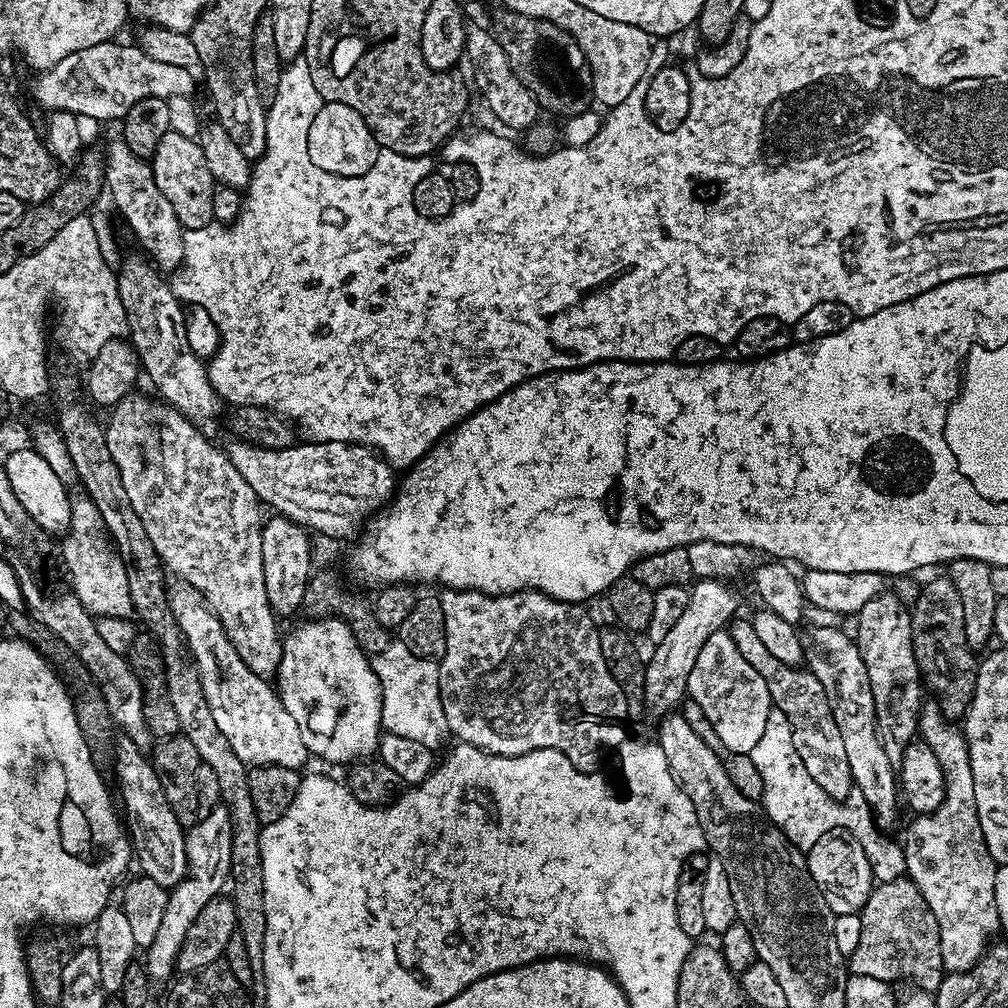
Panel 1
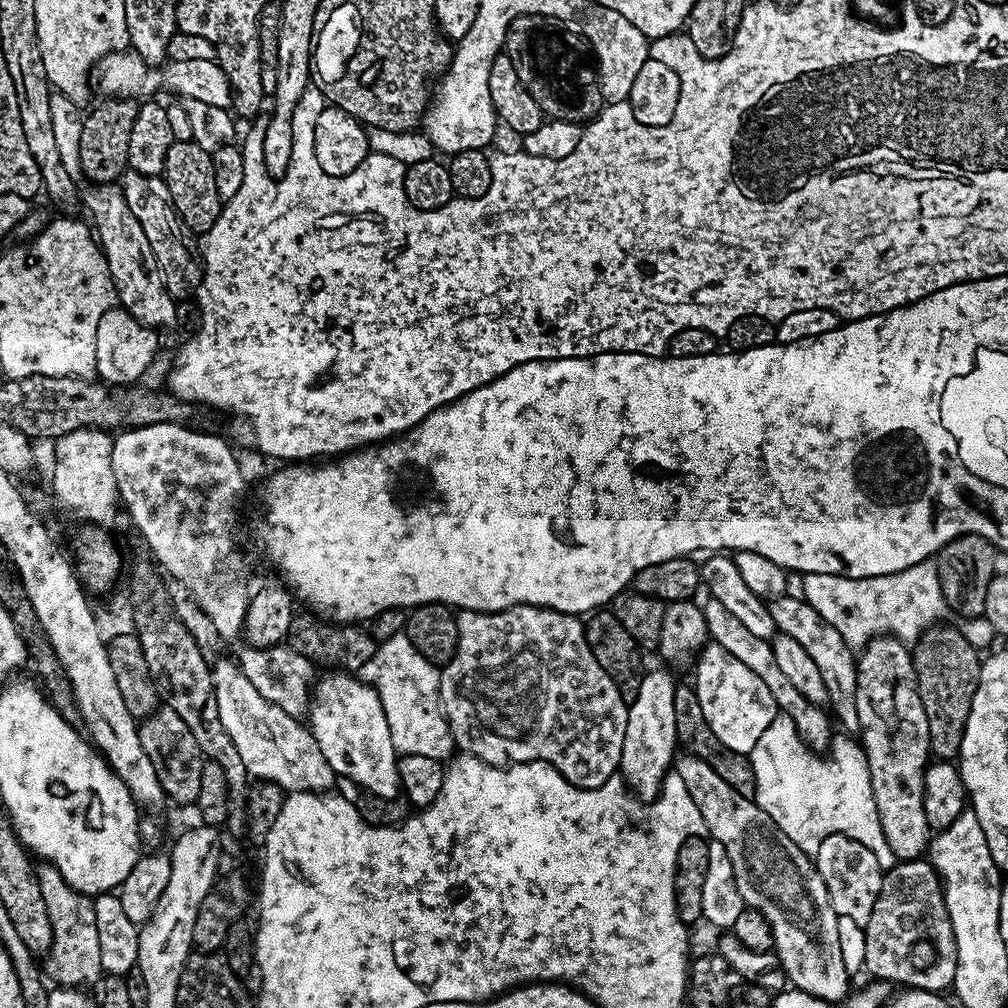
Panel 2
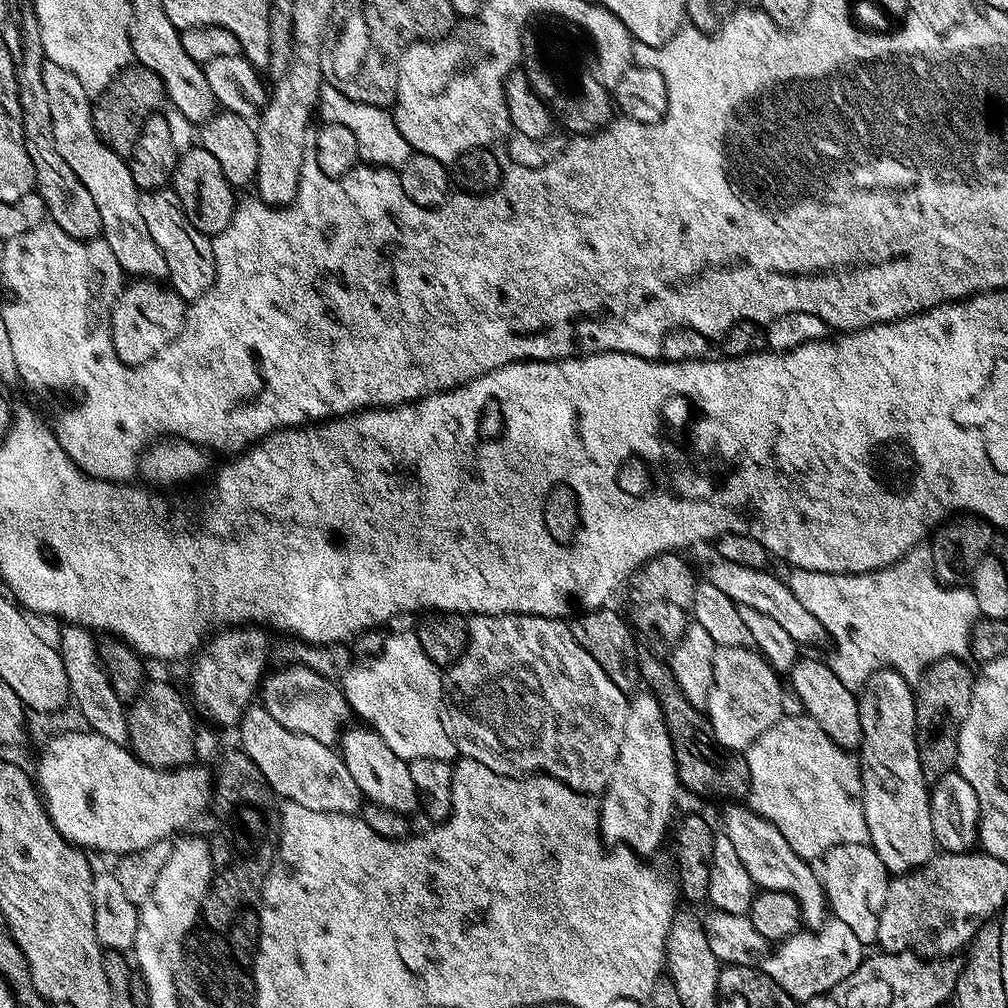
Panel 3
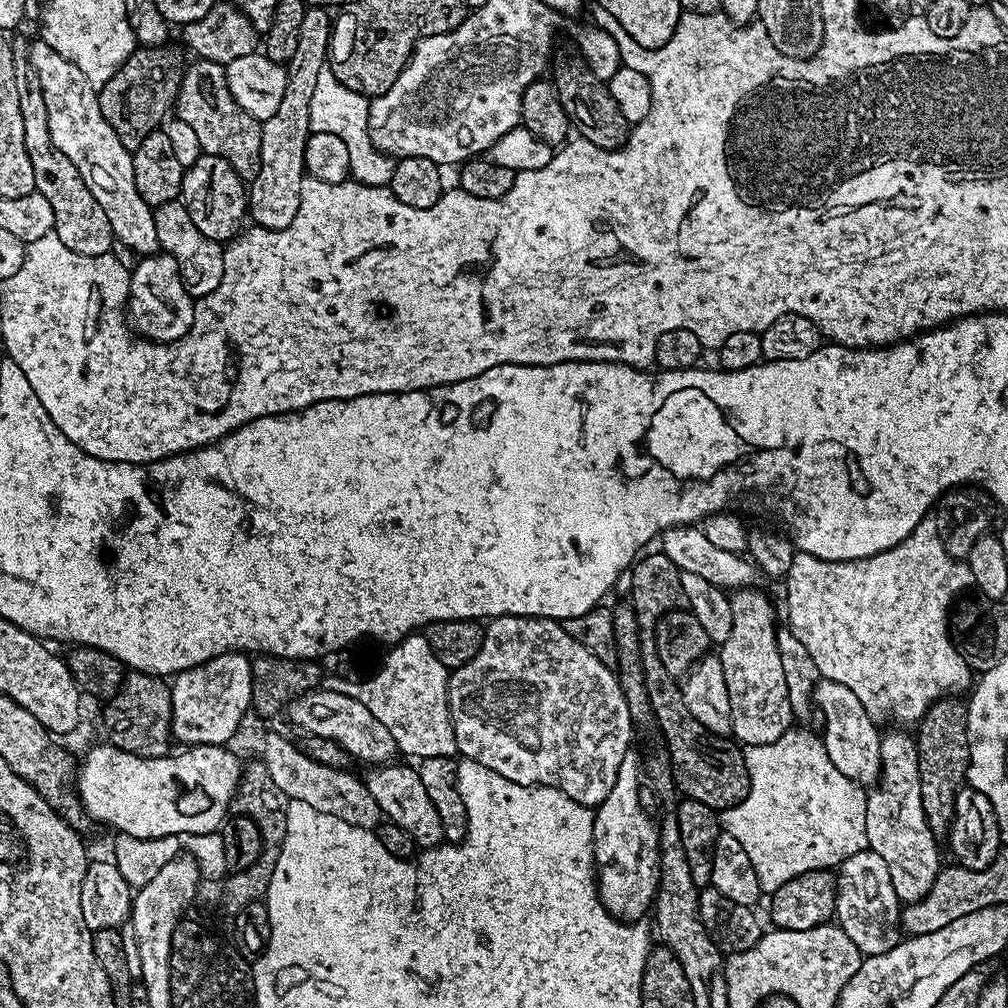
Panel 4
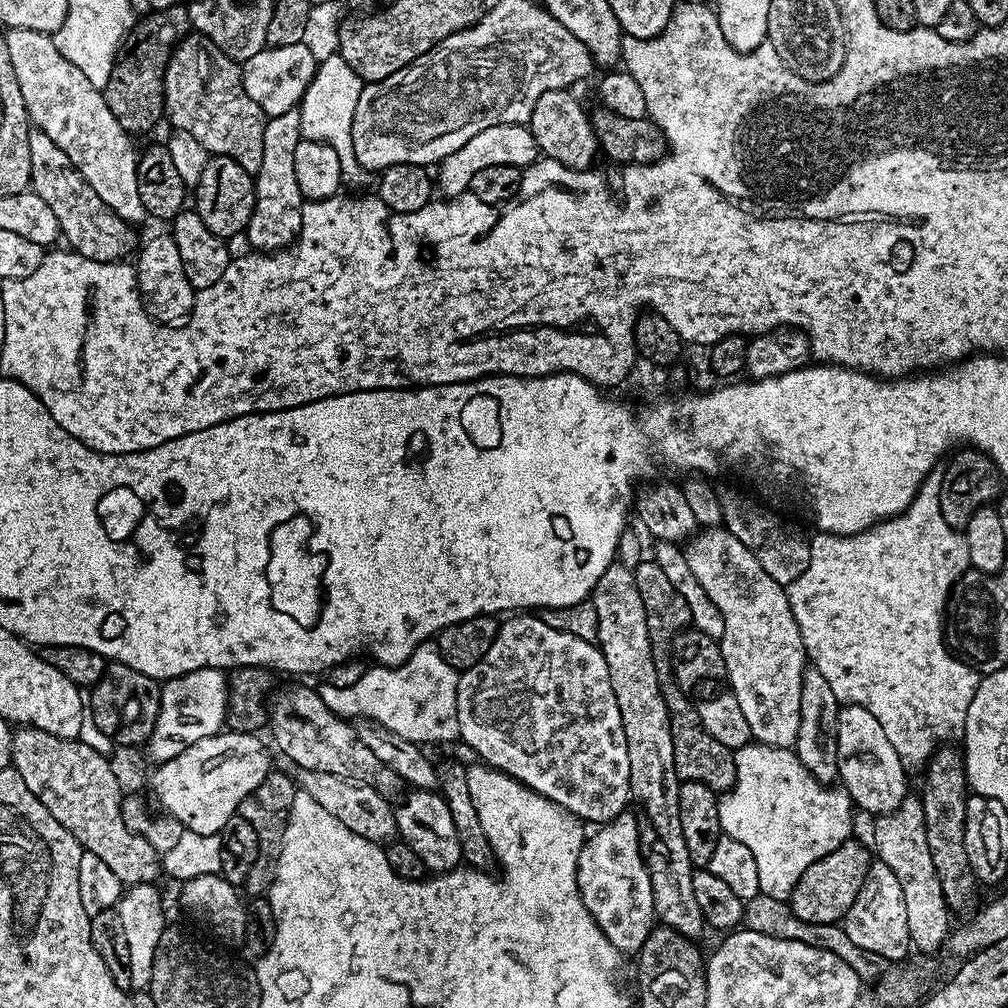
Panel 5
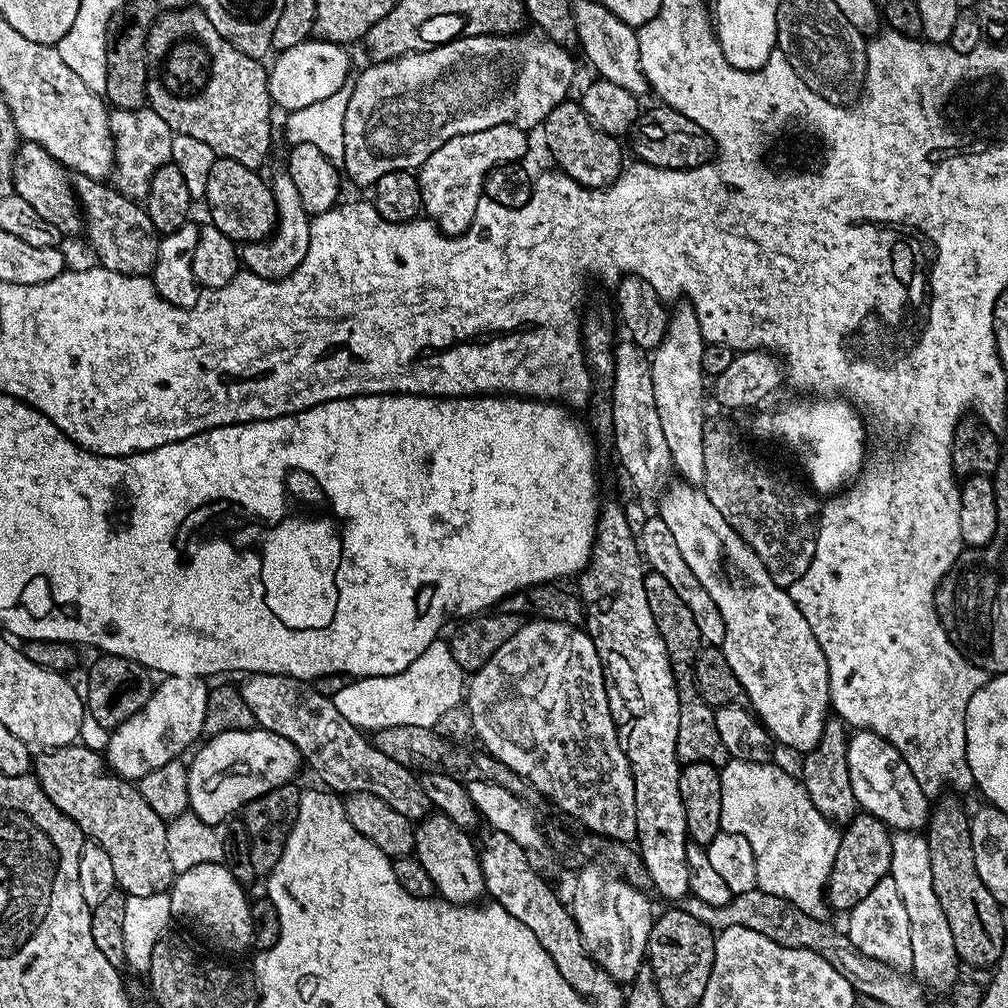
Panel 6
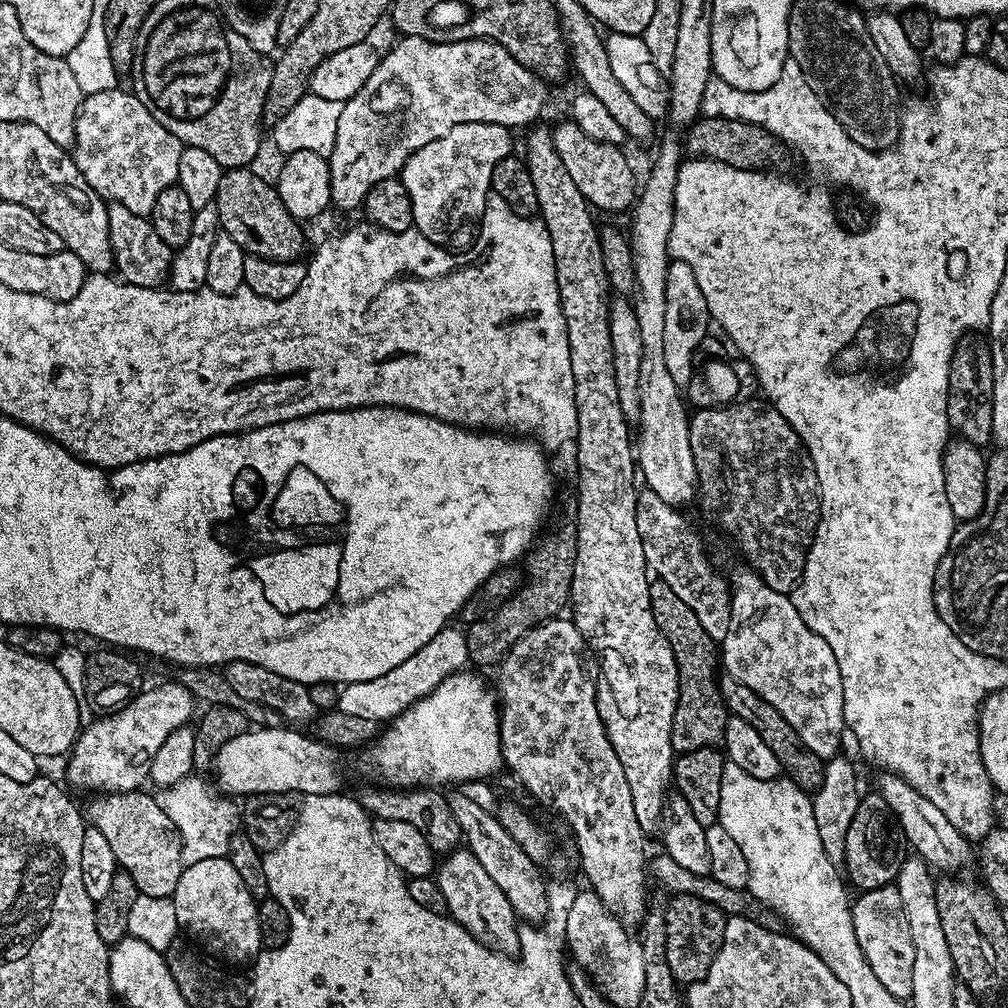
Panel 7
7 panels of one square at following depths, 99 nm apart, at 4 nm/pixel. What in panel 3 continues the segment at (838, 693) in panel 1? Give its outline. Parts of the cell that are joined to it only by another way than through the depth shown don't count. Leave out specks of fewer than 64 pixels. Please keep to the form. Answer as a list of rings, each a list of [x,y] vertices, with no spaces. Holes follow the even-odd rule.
[[[719,558],[713,561],[708,568],[707,583],[718,586],[726,598],[730,598],[740,608],[758,610],[758,614],[768,615],[773,622],[778,622],[778,626],[782,626],[782,630],[786,630],[786,634],[790,634],[790,638],[794,638],[798,646],[825,643],[826,633],[822,622],[818,622],[818,618],[814,618],[814,614],[810,614],[810,610],[806,610],[798,598],[794,598],[787,579],[779,580],[774,573],[764,568],[738,566],[738,562],[726,562]]]

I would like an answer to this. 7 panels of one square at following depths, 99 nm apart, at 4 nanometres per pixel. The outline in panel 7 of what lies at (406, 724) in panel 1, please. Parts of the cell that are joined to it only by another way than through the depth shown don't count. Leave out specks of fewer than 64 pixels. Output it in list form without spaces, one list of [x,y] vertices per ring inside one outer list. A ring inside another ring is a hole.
[[[449,626],[434,634],[434,638],[430,638],[430,642],[422,646],[422,650],[406,658],[402,666],[394,666],[394,670],[373,680],[343,685],[338,692],[339,711],[354,714],[358,718],[391,722],[414,702],[418,702],[423,696],[429,696],[445,678],[461,671],[468,663],[468,647],[464,632],[455,626]]]

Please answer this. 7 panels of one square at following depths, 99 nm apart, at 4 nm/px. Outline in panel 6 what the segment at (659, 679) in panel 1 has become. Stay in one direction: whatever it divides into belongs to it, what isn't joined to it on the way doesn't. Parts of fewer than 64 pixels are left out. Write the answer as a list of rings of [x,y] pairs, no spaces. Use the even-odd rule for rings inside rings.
[[[585,866],[575,878],[576,889],[572,892],[570,911],[588,953],[596,959],[598,966],[602,966],[602,970],[606,970],[615,980],[635,980],[646,964],[648,939],[654,919],[652,904],[648,901],[649,893],[640,891],[618,876],[608,877],[600,866]]]

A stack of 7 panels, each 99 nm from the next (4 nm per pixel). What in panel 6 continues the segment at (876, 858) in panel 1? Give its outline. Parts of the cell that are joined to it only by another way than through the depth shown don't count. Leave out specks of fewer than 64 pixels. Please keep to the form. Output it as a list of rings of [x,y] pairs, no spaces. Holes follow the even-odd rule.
[[[729,759],[720,768],[722,782],[723,831],[738,834],[750,842],[758,866],[756,887],[792,902],[799,910],[824,920],[830,912],[826,903],[828,879],[838,854],[840,832],[814,806],[803,783],[776,762],[759,764]]]

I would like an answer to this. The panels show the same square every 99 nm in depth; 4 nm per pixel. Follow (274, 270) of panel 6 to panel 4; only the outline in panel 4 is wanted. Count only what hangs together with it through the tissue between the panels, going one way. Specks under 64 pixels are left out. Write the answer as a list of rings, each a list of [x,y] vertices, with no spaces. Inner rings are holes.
[[[309,7],[305,11],[302,18],[302,34],[298,34],[298,50],[294,50],[294,58],[290,58],[286,65],[286,94],[282,94],[282,102],[278,110],[274,110],[274,118],[263,121],[260,130],[260,169],[250,182],[247,210],[251,223],[257,228],[282,230],[290,226],[290,222],[294,222],[294,214],[298,214],[302,182],[306,175],[304,151],[310,135],[310,97],[314,95],[318,74],[326,67],[333,31],[334,20],[331,15],[328,17],[326,9]]]

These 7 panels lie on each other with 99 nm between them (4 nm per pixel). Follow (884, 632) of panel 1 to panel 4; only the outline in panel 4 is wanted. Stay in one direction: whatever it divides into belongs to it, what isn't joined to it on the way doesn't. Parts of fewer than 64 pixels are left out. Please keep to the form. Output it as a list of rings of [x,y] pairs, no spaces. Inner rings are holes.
[[[885,731],[880,737],[882,766],[878,786],[868,792],[866,802],[866,838],[868,848],[886,862],[894,890],[905,905],[918,902],[934,886],[940,873],[938,838],[926,822],[922,808],[922,782],[918,770],[915,739],[904,732]]]

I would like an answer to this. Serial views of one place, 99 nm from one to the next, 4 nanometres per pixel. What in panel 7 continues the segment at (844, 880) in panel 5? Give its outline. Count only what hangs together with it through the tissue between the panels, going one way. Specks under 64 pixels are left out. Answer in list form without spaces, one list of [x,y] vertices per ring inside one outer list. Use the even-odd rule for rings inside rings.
[[[872,790],[869,796],[868,793],[861,795],[854,822],[850,822],[850,831],[846,834],[846,854],[842,865],[847,883],[853,889],[856,887],[860,892],[869,892],[889,887],[895,881],[902,863],[902,855],[896,849],[896,836],[898,840],[898,825],[879,791]]]

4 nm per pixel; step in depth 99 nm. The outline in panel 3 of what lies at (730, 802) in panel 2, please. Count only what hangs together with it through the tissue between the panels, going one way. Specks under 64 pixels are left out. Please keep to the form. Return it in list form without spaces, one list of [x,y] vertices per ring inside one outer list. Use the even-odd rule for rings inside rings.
[[[732,802],[725,808],[728,809],[724,812],[723,835],[730,838],[753,885],[765,892],[788,892],[798,902],[803,923],[812,930],[819,928],[826,919],[826,897],[817,869],[815,872],[812,869],[815,867],[809,861],[803,860],[800,853],[794,850],[794,846],[790,846],[790,842],[786,842],[781,829],[757,816],[743,803]]]

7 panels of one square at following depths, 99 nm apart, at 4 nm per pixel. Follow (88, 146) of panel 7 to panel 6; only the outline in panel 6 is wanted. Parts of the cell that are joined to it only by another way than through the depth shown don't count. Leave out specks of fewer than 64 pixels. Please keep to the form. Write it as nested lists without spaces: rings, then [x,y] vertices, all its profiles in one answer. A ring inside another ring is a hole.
[[[148,106],[116,108],[109,111],[108,125],[112,127],[112,139],[114,141],[114,186],[123,196],[139,201],[141,198],[147,197],[156,171],[172,160],[172,137],[174,135],[172,128]]]

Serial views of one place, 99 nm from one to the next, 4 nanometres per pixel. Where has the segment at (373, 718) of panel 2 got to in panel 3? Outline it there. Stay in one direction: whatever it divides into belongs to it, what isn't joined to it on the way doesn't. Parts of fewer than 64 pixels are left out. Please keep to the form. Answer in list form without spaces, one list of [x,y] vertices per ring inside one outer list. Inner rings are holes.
[[[345,727],[341,731],[338,751],[347,769],[350,770],[354,782],[358,784],[363,799],[386,806],[395,812],[412,814],[412,811],[417,811],[420,808],[420,799],[418,790],[414,786],[414,778],[410,778],[409,761],[398,758],[398,754],[394,754],[394,750],[390,750],[390,746],[382,742],[382,738],[373,728],[352,727]]]

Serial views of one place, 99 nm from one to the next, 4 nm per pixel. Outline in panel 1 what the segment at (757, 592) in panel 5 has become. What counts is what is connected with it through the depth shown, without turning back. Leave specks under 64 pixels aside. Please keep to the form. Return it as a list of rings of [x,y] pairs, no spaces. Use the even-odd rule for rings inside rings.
[[[721,630],[706,638],[706,646],[702,646],[698,662],[690,670],[688,696],[702,706],[702,714],[714,726],[714,734],[722,738],[722,746],[731,752],[749,754],[758,746],[758,738],[766,730],[766,718],[770,718],[773,709],[770,690],[766,690],[762,674],[742,658],[731,631]]]

